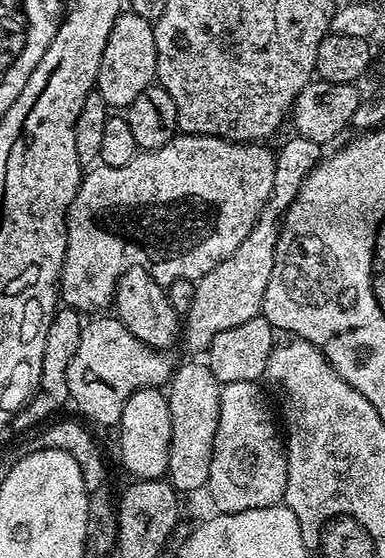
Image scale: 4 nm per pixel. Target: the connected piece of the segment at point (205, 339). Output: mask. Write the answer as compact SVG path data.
M296 135L290 137L290 141L282 143L281 150L279 148L276 150L277 162L275 163L275 180L271 182L271 195L267 199L259 219L255 219L255 227L251 227L251 231L247 231L247 239L243 239L243 243L239 243L239 247L235 247L235 251L231 255L227 255L227 259L223 259L223 263L219 263L219 267L207 271L207 275L203 275L197 282L195 299L191 303L189 312L183 317L183 345L185 341L185 345L189 349L208 350L211 339L215 339L215 335L219 335L219 331L227 331L227 327L239 327L239 323L247 323L247 319L261 313L263 295L267 291L268 280L271 279L271 269L275 267L275 247L279 239L282 220L291 207L291 203L299 195L307 175L311 175L311 171L323 159L322 145L306 137Z

